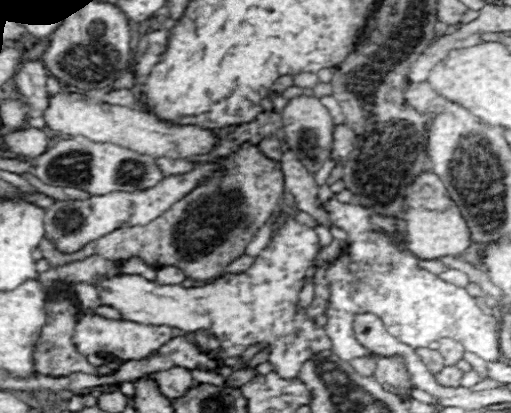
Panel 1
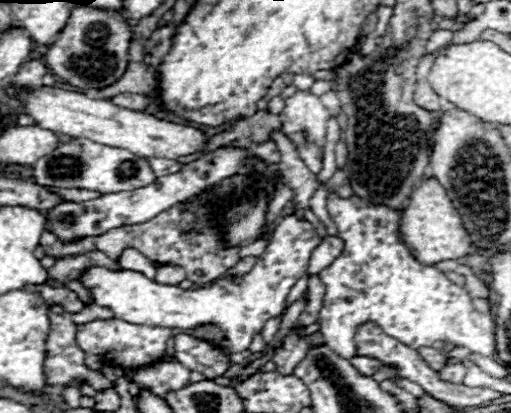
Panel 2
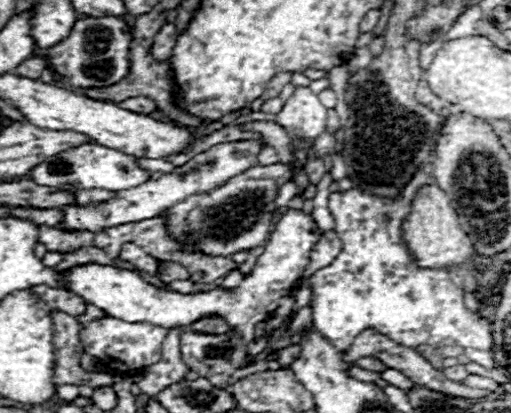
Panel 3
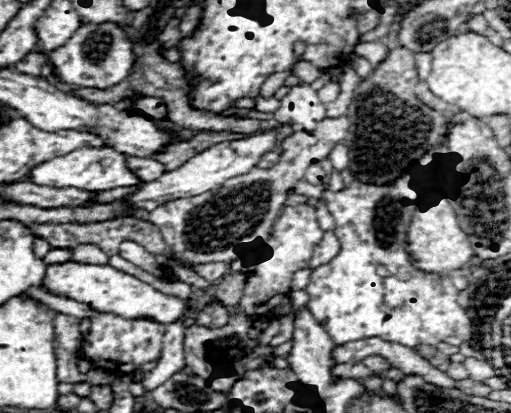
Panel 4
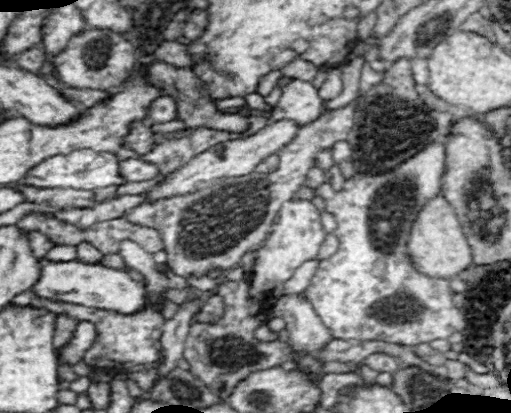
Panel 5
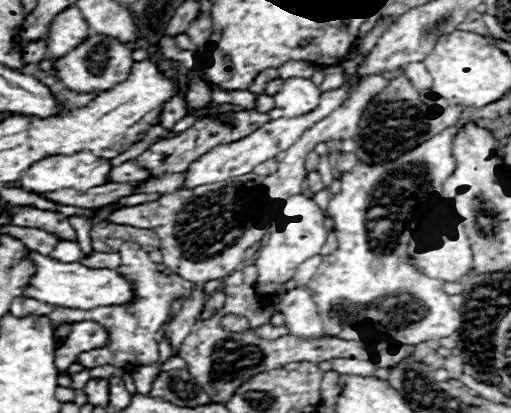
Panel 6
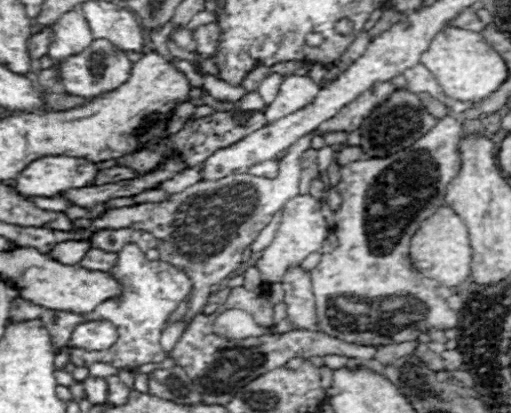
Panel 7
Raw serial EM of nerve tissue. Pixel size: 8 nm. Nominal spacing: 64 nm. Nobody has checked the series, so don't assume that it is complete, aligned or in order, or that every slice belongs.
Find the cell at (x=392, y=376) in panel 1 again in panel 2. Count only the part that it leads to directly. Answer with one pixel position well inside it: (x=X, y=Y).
(x=387, y=372)

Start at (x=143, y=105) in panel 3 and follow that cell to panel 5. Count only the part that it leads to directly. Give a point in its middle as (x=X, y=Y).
(x=162, y=110)

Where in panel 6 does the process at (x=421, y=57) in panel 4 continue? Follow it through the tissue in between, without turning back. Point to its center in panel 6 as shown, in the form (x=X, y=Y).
(x=416, y=72)

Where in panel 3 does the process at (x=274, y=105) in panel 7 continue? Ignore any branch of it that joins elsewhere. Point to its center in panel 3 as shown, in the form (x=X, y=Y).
(x=303, y=117)

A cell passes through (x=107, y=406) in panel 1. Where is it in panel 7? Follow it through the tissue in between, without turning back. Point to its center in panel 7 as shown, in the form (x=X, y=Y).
(x=97, y=390)

